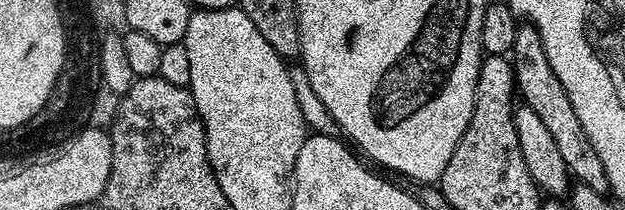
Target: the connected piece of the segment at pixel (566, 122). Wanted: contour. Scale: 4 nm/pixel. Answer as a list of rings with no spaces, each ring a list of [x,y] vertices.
[[[525,21],[515,33],[515,45],[511,52],[513,76],[517,82],[516,94],[524,106],[535,109],[535,114],[543,121],[543,125],[551,133],[555,146],[563,156],[570,176],[576,182],[586,183],[591,189],[602,193],[609,191],[607,171],[603,169],[603,161],[599,161],[599,153],[587,141],[587,133],[583,133],[583,125],[579,125],[579,117],[575,117],[575,109],[571,105],[571,97],[567,97],[567,89],[559,85],[559,77],[555,77],[555,69],[551,69],[551,61],[547,61],[547,49],[543,49],[543,41],[536,27]]]

